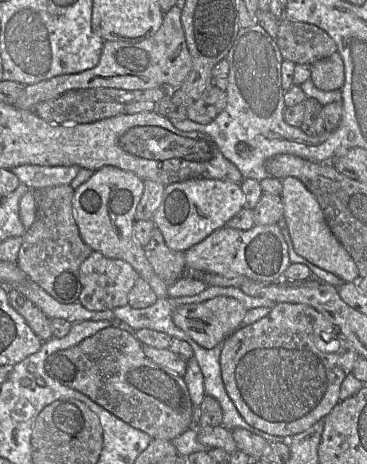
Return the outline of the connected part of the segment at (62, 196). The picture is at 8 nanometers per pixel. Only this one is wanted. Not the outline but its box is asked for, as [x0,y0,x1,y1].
[16,184,93,304]

